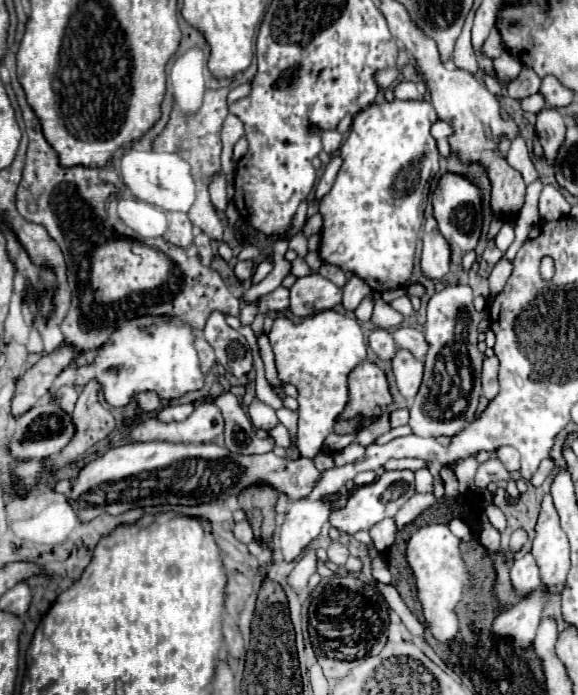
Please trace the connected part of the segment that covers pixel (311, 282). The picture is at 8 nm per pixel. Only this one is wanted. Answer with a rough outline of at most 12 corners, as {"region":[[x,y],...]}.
{"region":[[319,273],[297,279],[289,311],[303,319],[341,303],[343,291]]}

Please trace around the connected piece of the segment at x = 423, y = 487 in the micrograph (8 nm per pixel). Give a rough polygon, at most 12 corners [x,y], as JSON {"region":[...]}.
{"region":[[429,469],[415,473],[419,493],[431,493],[435,481]]}

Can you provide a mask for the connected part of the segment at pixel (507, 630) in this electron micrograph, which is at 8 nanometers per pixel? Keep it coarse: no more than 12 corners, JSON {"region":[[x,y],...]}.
{"region":[[549,593],[527,595],[495,617],[491,633],[531,647]]}

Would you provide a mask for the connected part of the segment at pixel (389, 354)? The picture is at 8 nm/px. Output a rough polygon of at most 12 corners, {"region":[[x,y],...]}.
{"region":[[387,329],[369,335],[369,347],[381,361],[395,357],[395,343]]}

